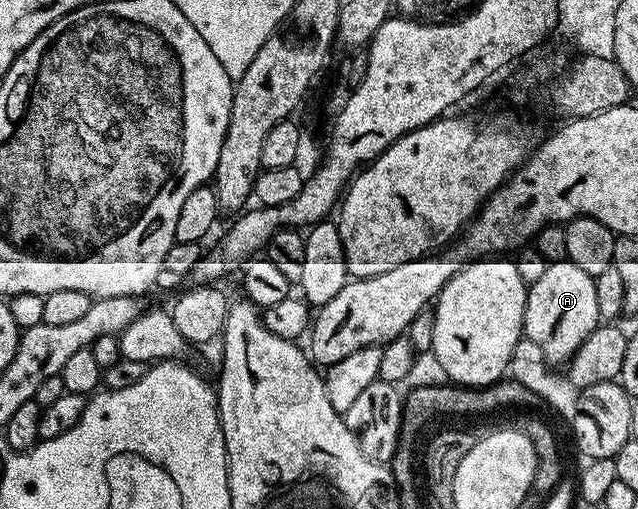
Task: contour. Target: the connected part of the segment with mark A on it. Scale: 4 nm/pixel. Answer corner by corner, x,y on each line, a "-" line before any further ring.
566,260
550,263
545,276
541,276
541,280
537,280
537,284
527,287
523,332
527,340
534,342
541,348
548,363
570,363
572,356
578,352
583,341
595,331
600,322
601,319
597,312
595,279
589,276
589,272
581,272
581,268
577,268
577,264

